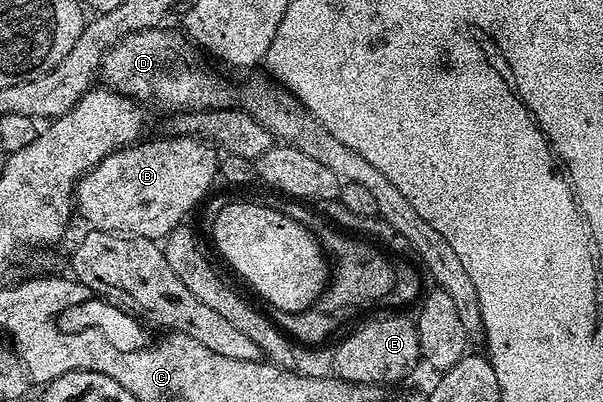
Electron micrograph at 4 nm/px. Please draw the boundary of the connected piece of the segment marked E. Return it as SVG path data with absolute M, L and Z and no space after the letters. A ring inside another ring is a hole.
M388 313L381 319L372 319L352 331L336 347L332 355L332 367L337 376L351 383L400 383L421 362L418 345L418 329L404 313Z

